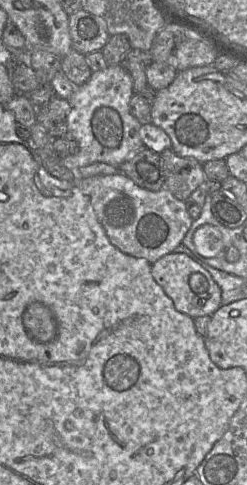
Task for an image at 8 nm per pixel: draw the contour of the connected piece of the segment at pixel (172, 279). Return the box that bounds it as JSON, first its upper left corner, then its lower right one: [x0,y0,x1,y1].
[151,252,222,319]

